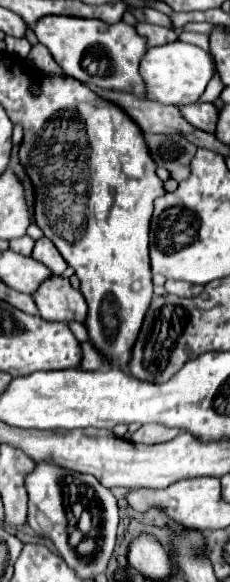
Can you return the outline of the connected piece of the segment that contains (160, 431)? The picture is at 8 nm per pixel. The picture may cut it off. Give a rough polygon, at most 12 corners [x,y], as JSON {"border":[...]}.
{"border":[[144,424],[132,442],[158,444],[180,434],[178,428]]}

